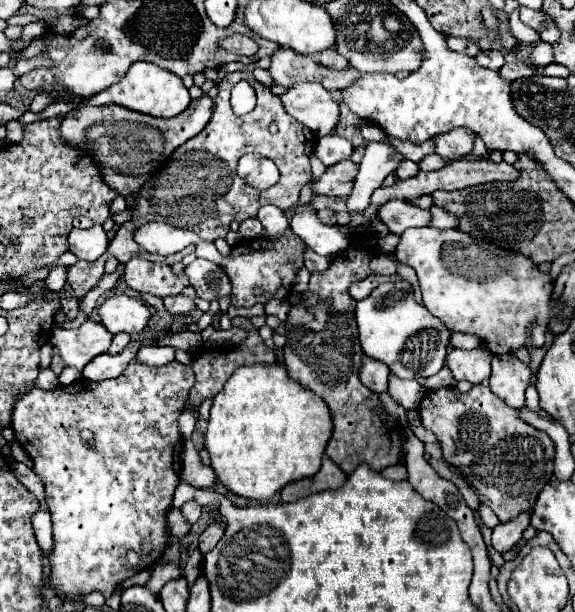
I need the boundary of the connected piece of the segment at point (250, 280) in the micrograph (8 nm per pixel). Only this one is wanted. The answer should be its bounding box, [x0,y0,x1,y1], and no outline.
[196,236,306,302]

